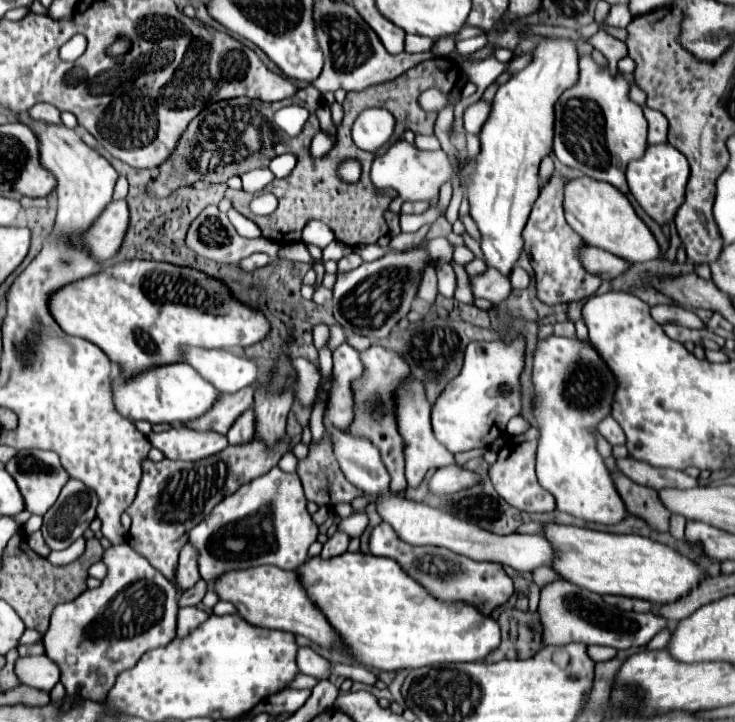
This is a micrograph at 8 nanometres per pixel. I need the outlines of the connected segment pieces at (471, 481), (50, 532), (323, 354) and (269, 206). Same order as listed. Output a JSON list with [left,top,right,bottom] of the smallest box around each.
[[428,466,478,496],[42,478,98,550],[318,345,333,378],[250,192,278,216]]

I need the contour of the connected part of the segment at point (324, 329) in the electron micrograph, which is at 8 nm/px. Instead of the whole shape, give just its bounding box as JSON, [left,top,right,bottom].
[313,324,329,351]

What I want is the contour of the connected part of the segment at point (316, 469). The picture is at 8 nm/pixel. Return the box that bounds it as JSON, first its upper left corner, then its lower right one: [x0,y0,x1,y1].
[298,434,362,506]

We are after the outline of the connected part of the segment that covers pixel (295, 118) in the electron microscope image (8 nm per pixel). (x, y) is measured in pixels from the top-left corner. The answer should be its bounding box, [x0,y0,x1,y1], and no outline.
[274,105,307,136]

